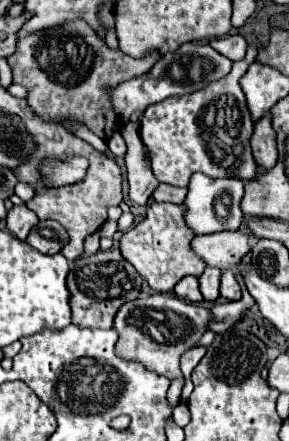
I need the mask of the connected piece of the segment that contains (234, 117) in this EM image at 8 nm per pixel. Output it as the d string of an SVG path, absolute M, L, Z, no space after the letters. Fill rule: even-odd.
M248 47L246 57L236 61L232 65L232 73L222 81L212 81L206 89L198 89L198 93L168 97L144 111L140 121L140 137L148 147L152 171L160 183L188 187L190 175L196 171L210 177L240 177L244 181L254 179L256 163L250 149L254 123L238 79L256 61L256 55L258 47Z

